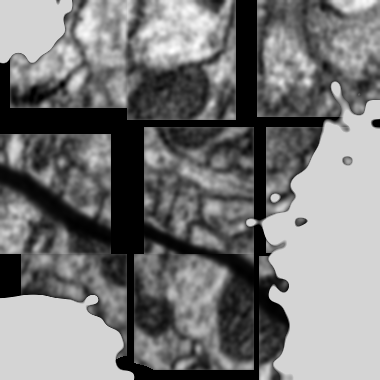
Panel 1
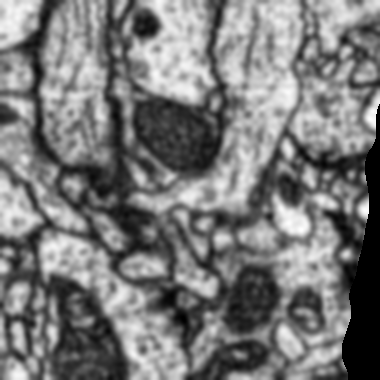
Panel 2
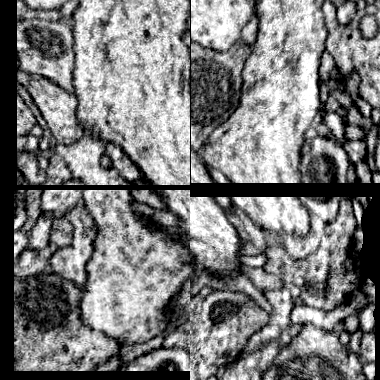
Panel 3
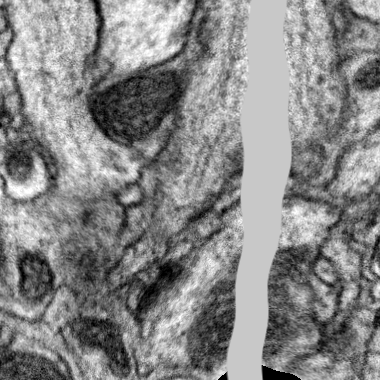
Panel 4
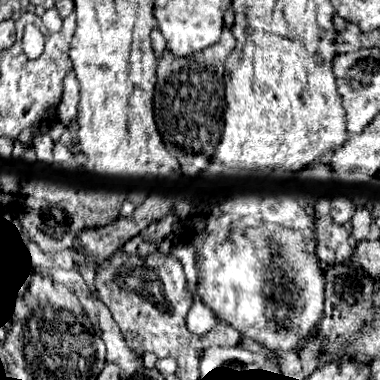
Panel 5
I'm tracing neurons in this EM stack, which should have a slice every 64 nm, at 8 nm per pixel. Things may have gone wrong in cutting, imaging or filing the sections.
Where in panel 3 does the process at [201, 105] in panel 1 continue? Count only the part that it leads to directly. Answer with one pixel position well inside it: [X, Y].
[208, 80]

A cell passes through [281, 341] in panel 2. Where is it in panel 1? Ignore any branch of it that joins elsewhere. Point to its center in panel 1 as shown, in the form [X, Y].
[71, 266]

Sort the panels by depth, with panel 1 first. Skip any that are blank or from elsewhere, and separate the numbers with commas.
1, 2, 4, 5, 3

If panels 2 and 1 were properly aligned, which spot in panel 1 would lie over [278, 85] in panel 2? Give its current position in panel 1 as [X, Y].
[99, 18]

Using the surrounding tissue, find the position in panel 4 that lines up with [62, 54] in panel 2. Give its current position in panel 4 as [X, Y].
[303, 16]

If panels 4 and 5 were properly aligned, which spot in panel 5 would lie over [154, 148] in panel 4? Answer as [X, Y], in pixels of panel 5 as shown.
[200, 163]

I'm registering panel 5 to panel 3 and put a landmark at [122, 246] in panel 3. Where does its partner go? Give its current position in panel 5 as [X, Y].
[277, 207]

